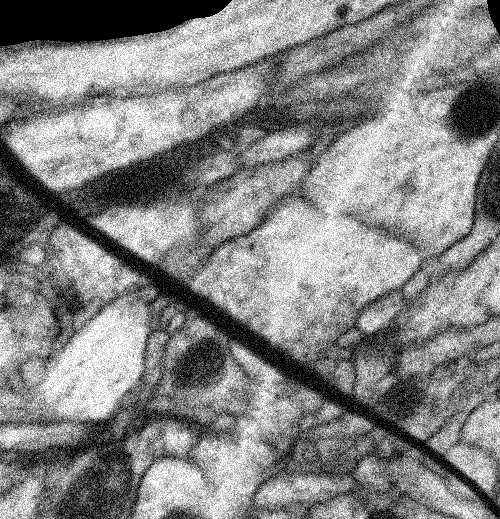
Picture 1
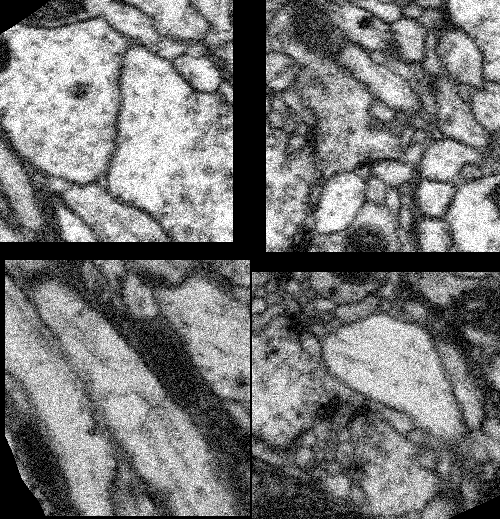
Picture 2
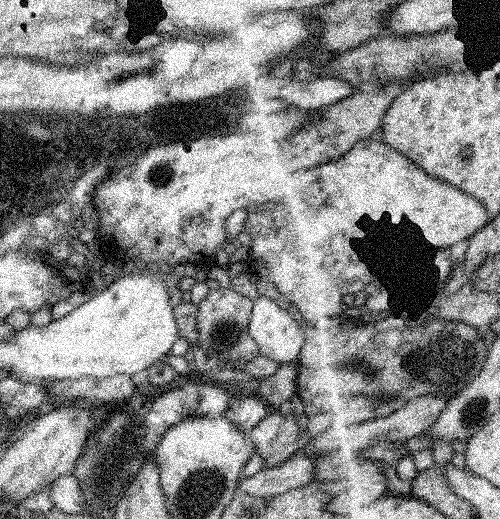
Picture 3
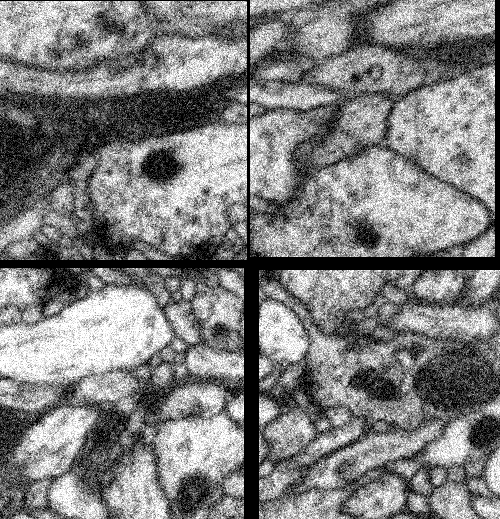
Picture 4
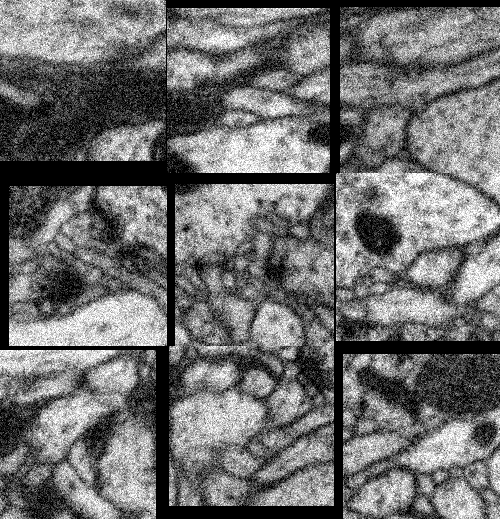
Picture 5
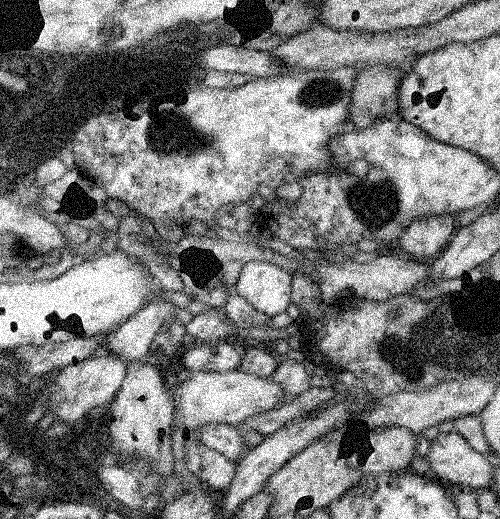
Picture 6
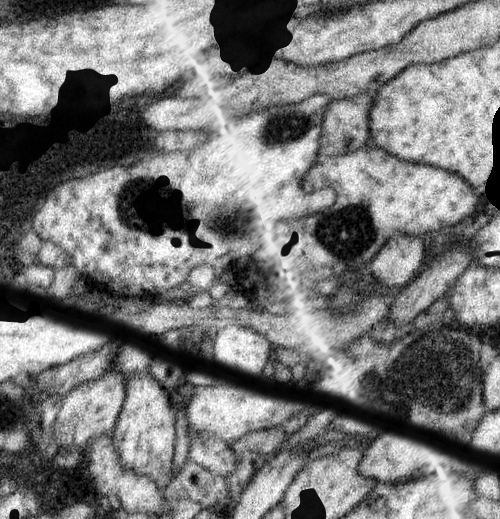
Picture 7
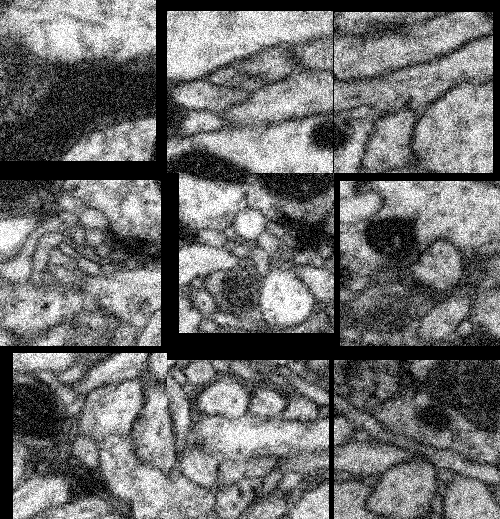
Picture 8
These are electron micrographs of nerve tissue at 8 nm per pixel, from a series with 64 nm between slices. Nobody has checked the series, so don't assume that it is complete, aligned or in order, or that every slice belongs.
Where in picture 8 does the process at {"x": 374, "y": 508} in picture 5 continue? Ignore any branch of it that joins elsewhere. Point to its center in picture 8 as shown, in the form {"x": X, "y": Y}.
{"x": 407, "y": 492}

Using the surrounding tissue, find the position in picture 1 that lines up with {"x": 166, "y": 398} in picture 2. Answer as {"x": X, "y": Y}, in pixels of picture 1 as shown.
{"x": 98, "y": 168}

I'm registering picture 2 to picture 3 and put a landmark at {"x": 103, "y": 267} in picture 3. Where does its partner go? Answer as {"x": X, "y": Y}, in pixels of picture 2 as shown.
{"x": 341, "y": 406}

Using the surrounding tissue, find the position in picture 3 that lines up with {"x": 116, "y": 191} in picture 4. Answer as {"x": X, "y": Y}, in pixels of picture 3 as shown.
{"x": 122, "y": 199}

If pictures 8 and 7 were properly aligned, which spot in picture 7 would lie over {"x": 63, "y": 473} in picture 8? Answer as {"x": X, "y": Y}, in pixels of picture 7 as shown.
{"x": 48, "y": 479}

